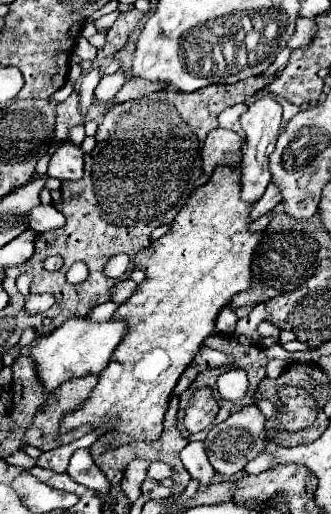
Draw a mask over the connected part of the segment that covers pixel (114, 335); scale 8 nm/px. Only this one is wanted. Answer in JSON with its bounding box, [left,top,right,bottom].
[30,317,124,391]

